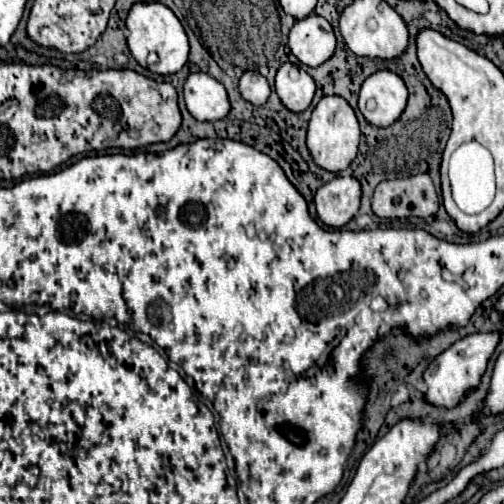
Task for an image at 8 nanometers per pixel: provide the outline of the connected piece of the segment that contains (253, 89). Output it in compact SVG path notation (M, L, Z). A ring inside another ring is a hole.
M244 72L240 78L240 94L254 106L262 106L270 96L270 86L260 72Z

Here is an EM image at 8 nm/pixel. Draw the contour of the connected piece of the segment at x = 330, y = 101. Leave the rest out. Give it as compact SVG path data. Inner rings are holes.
M324 96L312 112L312 118L308 122L308 134L306 134L306 146L316 166L334 174L344 172L356 158L358 138L360 138L360 126L348 102L340 96Z

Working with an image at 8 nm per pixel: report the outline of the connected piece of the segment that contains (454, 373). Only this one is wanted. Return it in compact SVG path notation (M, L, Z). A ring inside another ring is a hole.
M476 332L476 334L464 336L458 342L454 342L424 372L424 382L428 384L428 390L424 394L426 400L436 406L442 406L442 408L456 406L462 400L462 396L478 384L478 378L484 374L486 364L498 344L500 344L498 332L484 332L484 334Z

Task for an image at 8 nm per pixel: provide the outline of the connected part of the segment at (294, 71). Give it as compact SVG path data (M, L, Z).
M282 64L276 74L276 92L292 112L304 112L314 98L314 80L296 64Z

